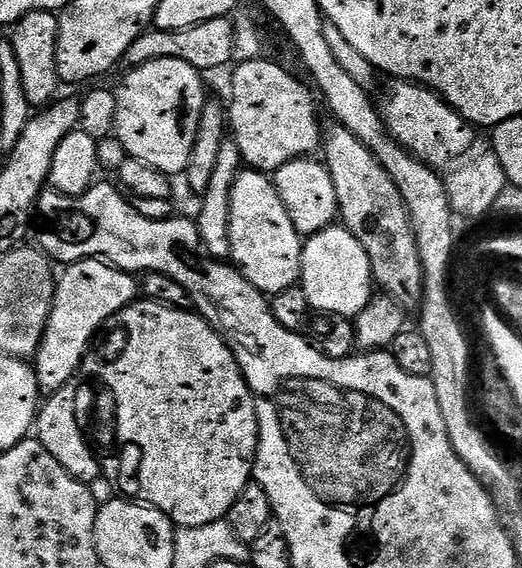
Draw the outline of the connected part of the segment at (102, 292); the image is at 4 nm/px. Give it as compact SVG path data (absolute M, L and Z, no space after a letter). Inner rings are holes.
M82 258L80 262L70 263L64 270L67 271L58 275L47 331L33 359L39 389L43 392L60 390L63 385L72 381L95 333L137 298L136 275L120 270L102 258Z

